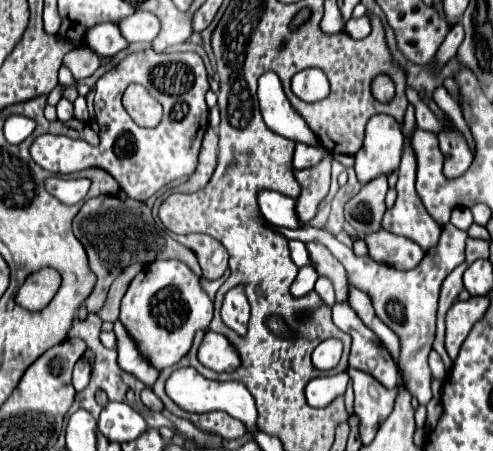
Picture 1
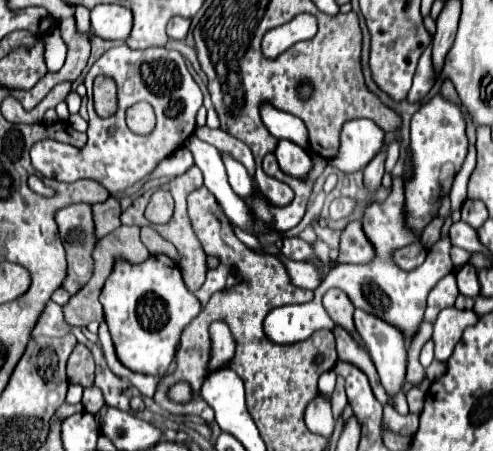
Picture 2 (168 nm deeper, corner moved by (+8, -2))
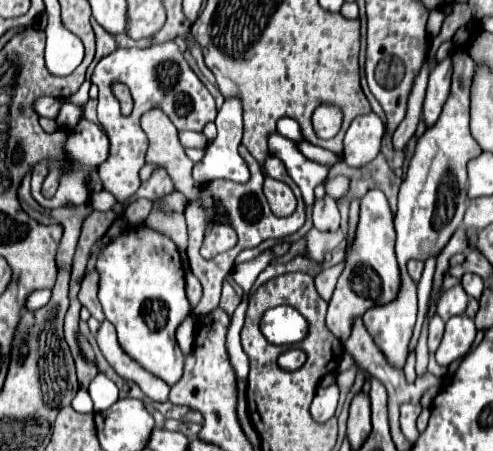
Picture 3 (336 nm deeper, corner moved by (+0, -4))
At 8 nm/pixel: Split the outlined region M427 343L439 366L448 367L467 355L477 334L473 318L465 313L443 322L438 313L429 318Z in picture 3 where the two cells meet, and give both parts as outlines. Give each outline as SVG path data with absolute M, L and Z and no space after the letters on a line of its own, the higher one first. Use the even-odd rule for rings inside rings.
M434 313L432 318L429 318L427 343L430 353L436 353L438 345L443 338L445 322L440 318L438 313Z
M465 313L452 316L445 322L443 338L435 353L435 360L439 366L448 367L452 362L467 355L477 334L473 318Z

